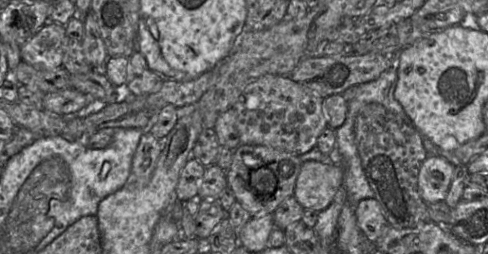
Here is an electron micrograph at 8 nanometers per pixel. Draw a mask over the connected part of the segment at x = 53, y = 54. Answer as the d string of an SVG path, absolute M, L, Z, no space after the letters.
M47 22L28 41L21 45L22 61L45 70L62 67L66 48L65 27Z

